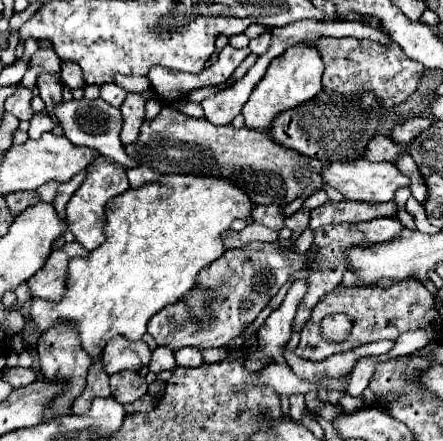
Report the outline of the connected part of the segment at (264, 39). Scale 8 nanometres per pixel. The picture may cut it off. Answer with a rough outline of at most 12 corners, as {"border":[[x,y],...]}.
{"border":[[271,33],[250,40],[251,52],[261,56],[271,44]]}

